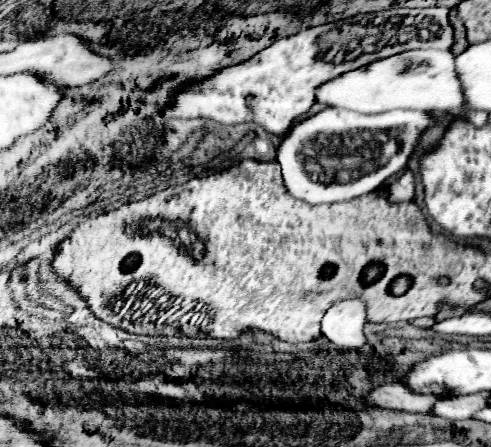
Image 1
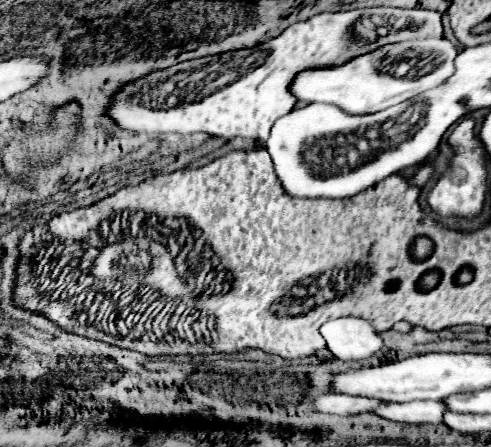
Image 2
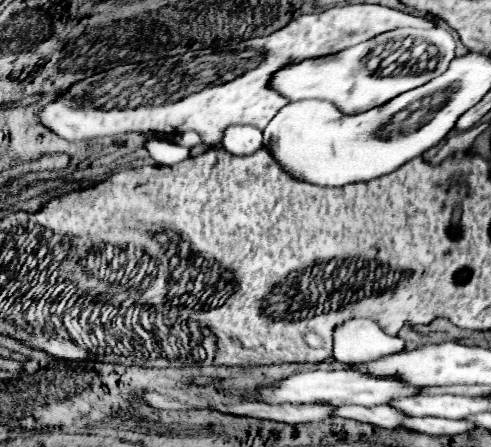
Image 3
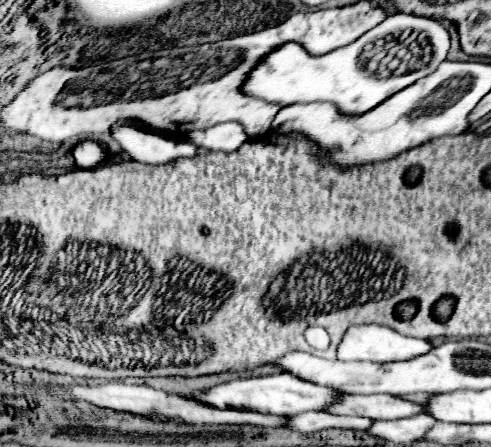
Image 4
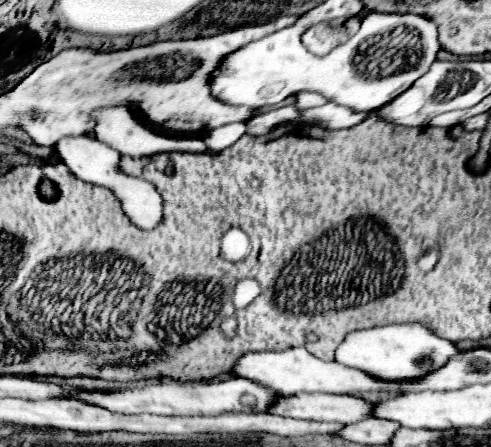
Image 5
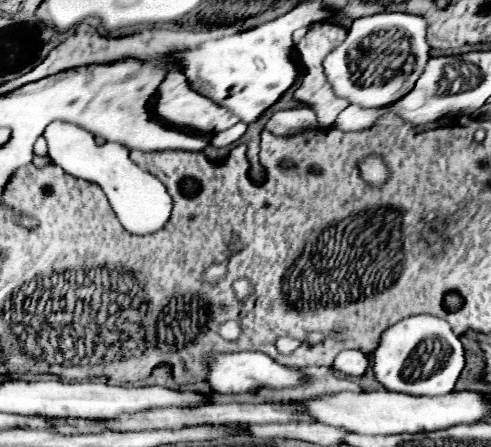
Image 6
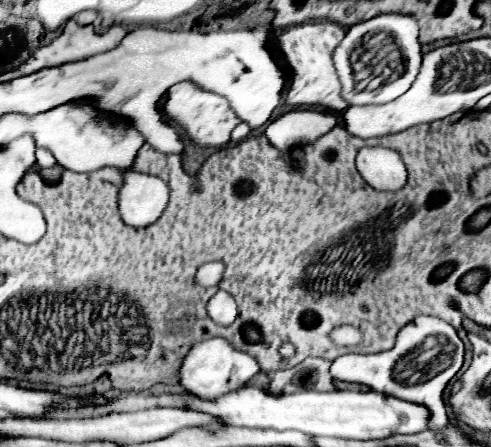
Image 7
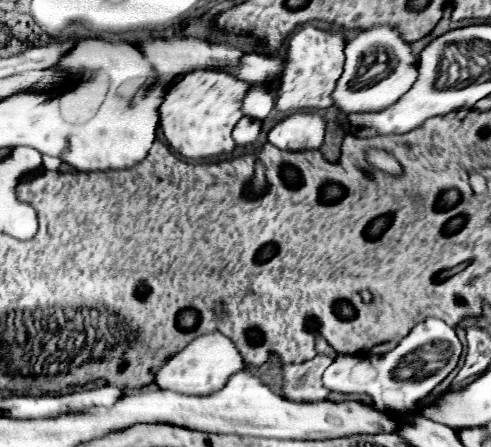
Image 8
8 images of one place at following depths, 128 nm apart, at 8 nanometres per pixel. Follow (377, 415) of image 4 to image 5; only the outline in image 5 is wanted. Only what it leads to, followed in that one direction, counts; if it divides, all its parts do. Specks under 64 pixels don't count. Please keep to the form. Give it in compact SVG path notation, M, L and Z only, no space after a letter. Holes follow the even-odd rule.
M294 394L286 400L276 402L270 414L318 420L318 422L342 422L354 424L366 418L372 418L374 404L358 396L336 396L336 394Z

